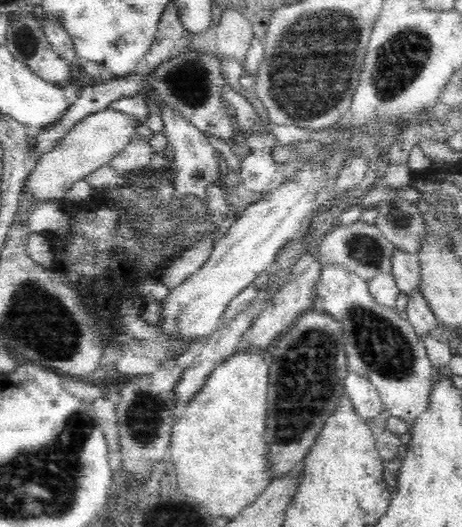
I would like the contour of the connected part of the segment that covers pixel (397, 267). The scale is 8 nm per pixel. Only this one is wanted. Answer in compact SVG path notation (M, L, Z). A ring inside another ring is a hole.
M395 248L391 260L392 274L395 277L400 292L411 297L421 284L421 267L419 257L415 254Z

